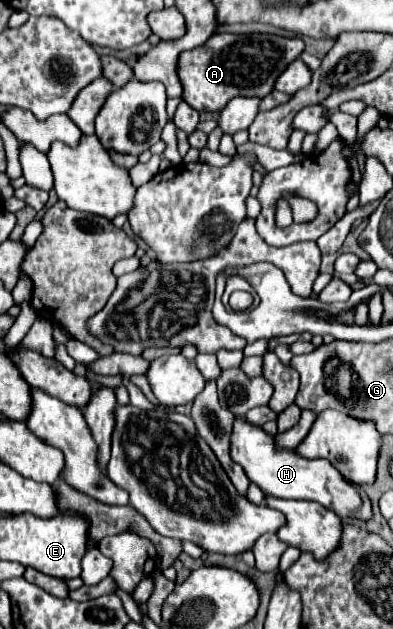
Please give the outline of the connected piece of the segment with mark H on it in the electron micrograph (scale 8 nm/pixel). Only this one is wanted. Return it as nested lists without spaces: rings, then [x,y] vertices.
[[[235,419],[235,429],[231,435],[231,459],[245,469],[249,481],[255,483],[263,495],[315,501],[337,513],[341,519],[369,521],[373,517],[373,507],[367,493],[353,481],[341,477],[327,459],[303,459],[295,451],[281,451],[275,447],[273,435],[267,435],[261,427],[249,425],[243,419]]]

